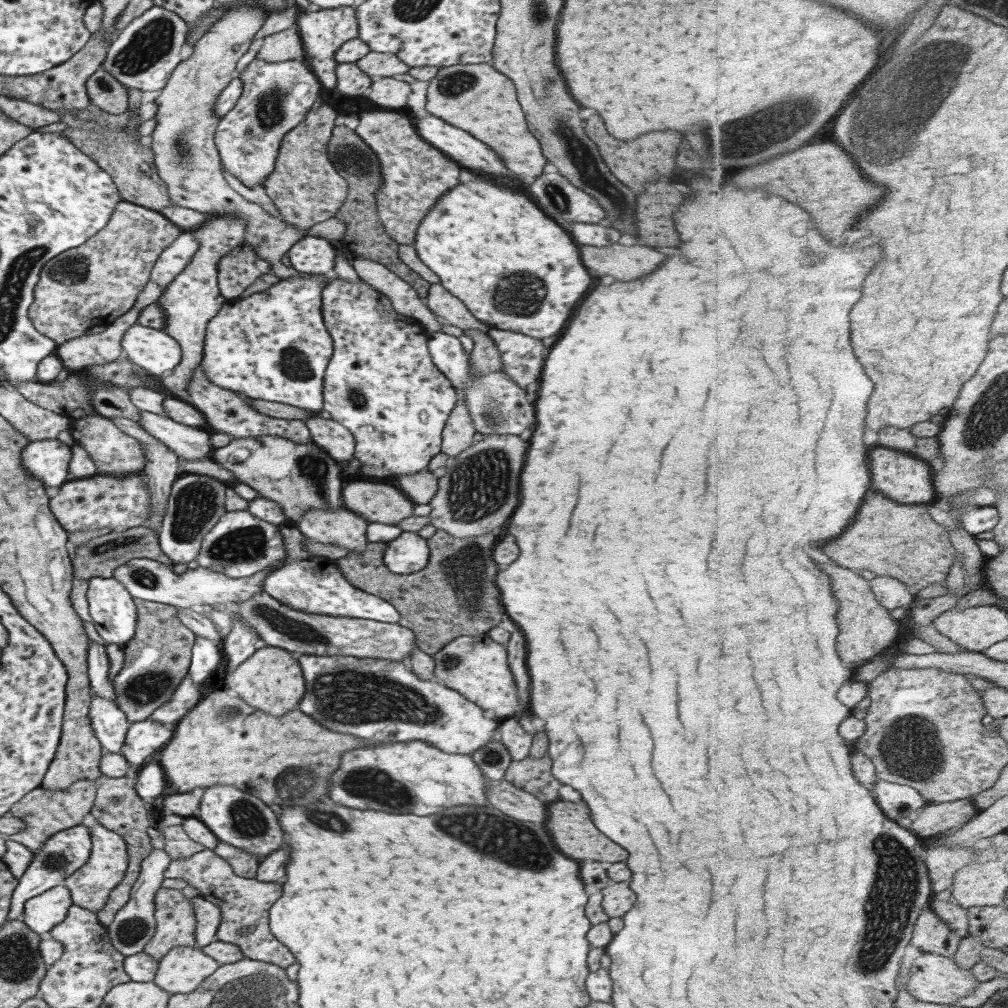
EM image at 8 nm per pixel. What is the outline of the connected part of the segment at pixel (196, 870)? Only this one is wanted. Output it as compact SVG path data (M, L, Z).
M212 849L192 854L188 858L176 858L164 871L165 878L181 878L190 886L199 890L199 896L220 907L222 916L216 936L218 941L229 942L238 946L243 956L257 961L264 961L287 968L294 964L295 956L283 945L269 925L269 910L283 893L283 881L264 882L256 878L242 878L233 868Z

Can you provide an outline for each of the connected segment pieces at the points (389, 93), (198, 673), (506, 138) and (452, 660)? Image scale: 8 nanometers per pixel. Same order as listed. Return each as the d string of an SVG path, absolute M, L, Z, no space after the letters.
M377 78L368 89L367 97L374 106L385 110L404 110L408 96L412 94L410 84L401 78Z
M197 636L188 669L192 683L199 688L206 679L214 675L216 669L220 666L220 660L222 660L220 645L214 640Z
M488 63L456 65L438 70L436 77L430 80L427 89L426 111L430 115L438 116L452 126L458 126L460 130L470 132L474 138L482 140L505 162L517 177L538 178L543 173L547 158L541 151L541 144L528 132L525 116L520 110L520 104L516 100L514 84L505 75L497 72Z
M459 636L443 646L434 656L435 676L443 686L457 690L470 702L489 712L497 719L515 716L521 710L514 675L508 668L506 648L494 642L492 637Z

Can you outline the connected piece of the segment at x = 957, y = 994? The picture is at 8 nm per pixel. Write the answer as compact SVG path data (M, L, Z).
M924 953L922 958L914 963L911 975L908 976L908 992L924 1002L951 1006L962 998L968 998L971 994L977 992L977 988L982 983L978 980L978 977L975 977L975 972L972 972L972 969L965 969L960 966L955 957Z

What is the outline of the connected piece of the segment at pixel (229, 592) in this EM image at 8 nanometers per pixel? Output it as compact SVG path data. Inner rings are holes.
M148 558L133 559L126 565L118 567L112 578L118 580L128 592L136 598L168 604L178 609L200 610L202 606L212 606L214 610L224 612L225 604L250 600L255 594L262 591L264 580L274 569L280 568L281 562L275 562L272 567L266 567L250 578L228 578L226 574L214 572L207 568L188 569L184 574L175 574L173 569Z

